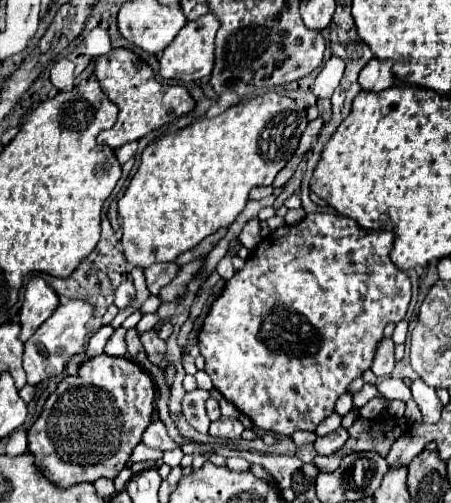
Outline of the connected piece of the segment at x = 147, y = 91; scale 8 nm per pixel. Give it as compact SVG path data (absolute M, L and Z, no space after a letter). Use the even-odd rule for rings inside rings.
M111 49L107 55L95 59L93 75L97 77L107 99L113 99L113 103L119 107L119 119L115 127L99 135L99 143L111 149L119 149L125 143L139 141L141 137L159 129L161 125L173 123L181 115L187 115L195 107L195 101L185 87L161 85L153 77L145 79L139 65L133 63L133 51L129 49Z

